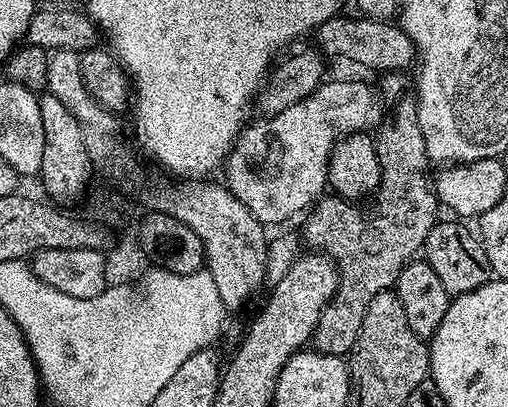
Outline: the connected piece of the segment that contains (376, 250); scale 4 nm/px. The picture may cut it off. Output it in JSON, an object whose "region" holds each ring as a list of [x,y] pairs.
{"region":[[[414,93],[401,95],[391,115],[388,118],[386,115],[374,131],[375,151],[383,179],[379,181],[373,201],[359,205],[338,196],[323,196],[306,215],[308,218],[301,233],[302,241],[306,245],[308,242],[312,251],[326,254],[339,267],[339,287],[329,305],[321,312],[321,320],[317,320],[313,335],[314,349],[321,354],[350,355],[363,327],[369,300],[373,300],[373,296],[382,290],[394,287],[401,268],[422,251],[437,221],[435,213],[441,210],[441,203],[435,196],[429,174],[427,178],[423,171],[429,166],[429,159],[425,136],[417,120],[415,100]]]}

